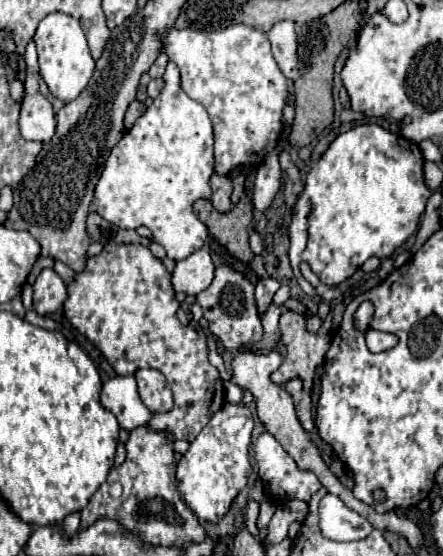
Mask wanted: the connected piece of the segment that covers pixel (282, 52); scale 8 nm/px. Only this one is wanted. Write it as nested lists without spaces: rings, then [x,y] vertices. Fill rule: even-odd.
[[[280,21],[268,31],[268,39],[272,45],[272,55],[282,69],[282,73],[290,79],[298,79],[298,55],[296,55],[296,23]]]

